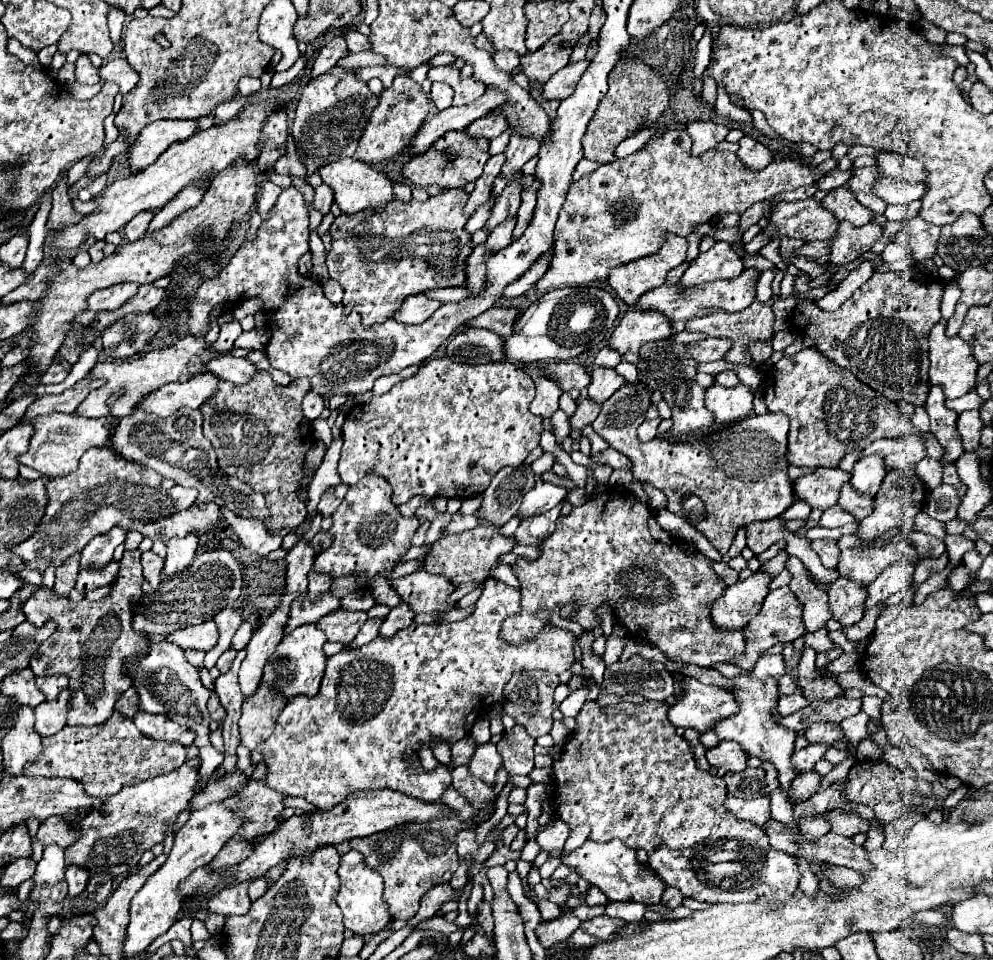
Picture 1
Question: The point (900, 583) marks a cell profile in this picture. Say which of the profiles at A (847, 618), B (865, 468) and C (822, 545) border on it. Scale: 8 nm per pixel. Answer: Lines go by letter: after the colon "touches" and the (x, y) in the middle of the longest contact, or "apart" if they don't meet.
A: touches (865, 600)
B: apart
C: apart

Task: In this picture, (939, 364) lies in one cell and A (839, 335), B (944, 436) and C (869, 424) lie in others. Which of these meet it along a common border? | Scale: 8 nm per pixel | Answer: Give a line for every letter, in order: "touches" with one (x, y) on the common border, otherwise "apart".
A: touches (928, 353)
B: touches (942, 390)
C: apart

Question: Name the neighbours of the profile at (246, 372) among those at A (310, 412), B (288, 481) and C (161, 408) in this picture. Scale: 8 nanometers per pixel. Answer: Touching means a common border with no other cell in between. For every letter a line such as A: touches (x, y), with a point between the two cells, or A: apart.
A: apart
B: touches (239, 384)
C: touches (215, 374)

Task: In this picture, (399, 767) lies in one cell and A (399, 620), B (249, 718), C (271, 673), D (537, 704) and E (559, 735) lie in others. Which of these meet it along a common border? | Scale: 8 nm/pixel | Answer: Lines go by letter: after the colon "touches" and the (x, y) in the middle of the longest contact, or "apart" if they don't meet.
A: touches (395, 632)
B: touches (272, 729)
C: touches (319, 686)
D: touches (524, 669)
E: apart

